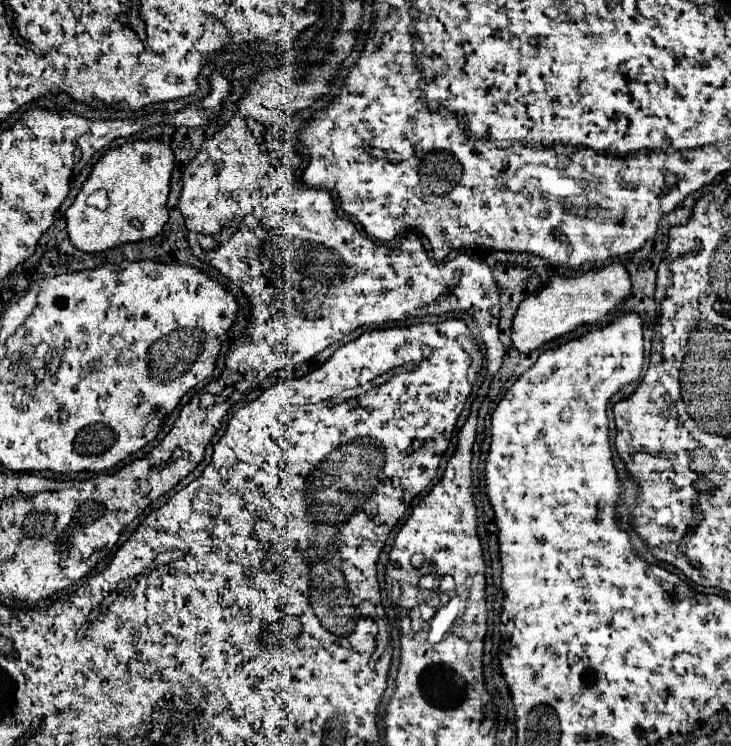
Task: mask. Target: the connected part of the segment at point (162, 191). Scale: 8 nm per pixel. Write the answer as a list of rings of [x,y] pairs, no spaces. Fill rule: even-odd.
[[[136,140],[106,150],[82,184],[74,204],[66,210],[70,242],[82,252],[104,252],[126,242],[140,242],[156,236],[168,220],[166,200],[172,168],[174,152],[160,140]],[[100,188],[108,194],[110,204],[106,210],[86,204],[86,198]]]

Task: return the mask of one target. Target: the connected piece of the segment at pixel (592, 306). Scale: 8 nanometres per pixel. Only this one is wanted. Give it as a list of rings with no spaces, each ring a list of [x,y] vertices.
[[[610,264],[600,270],[590,270],[576,278],[554,276],[538,294],[530,294],[520,304],[512,324],[512,342],[520,352],[530,352],[574,332],[578,326],[596,324],[604,316],[614,314],[630,296],[630,290],[632,280],[622,264]]]

